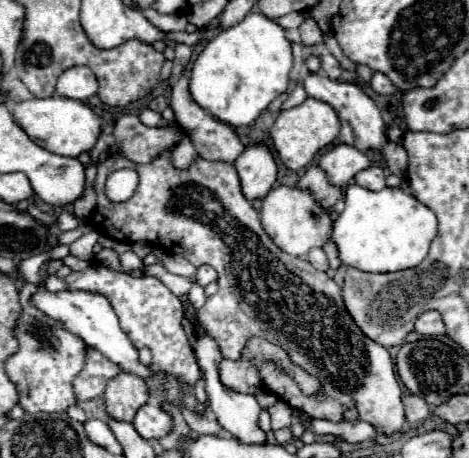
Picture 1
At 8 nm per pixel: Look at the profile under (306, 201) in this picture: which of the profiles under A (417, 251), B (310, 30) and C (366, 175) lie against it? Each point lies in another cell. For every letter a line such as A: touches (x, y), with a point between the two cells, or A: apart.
A: touches (332, 230)
B: apart
C: apart

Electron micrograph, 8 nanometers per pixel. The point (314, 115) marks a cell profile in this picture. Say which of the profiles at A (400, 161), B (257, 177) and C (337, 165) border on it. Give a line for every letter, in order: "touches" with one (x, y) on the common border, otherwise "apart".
A: touches (333, 109)
B: touches (273, 151)
C: touches (328, 147)

